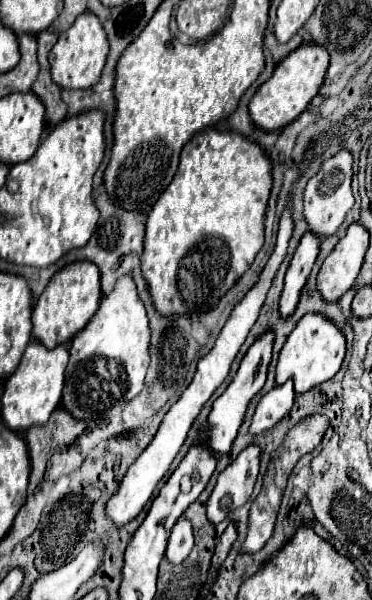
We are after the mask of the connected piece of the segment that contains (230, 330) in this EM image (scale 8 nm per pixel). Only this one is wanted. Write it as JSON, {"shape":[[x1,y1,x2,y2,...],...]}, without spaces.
{"shape":[[287,207,281,215,281,221,279,221,279,235,277,235,277,243,275,243,275,249,269,257,269,263,265,265,265,269,261,271,259,275,259,281,245,293,245,297,235,305,235,309,231,311,227,323,223,325,213,349,199,359,197,363,197,373,191,381,191,385,183,391,183,395,179,397,179,401,175,405,171,405,171,409,167,411,165,419,161,421,161,427,157,431,157,435,153,437,153,441,149,443,149,447,137,457,137,461,125,471,125,475,119,479,119,487,117,491,111,495,111,499,107,501,107,517,113,521,113,525,117,529,121,529,125,523,129,523,133,517,137,517,143,509,143,505,147,503,147,499,151,497,151,493,155,491,155,485,161,481,161,477,167,473,171,461,175,459,175,455,179,453,181,445,185,443,185,437,195,421,195,417,199,415,201,407,209,401,209,397,213,395,213,391,225,381,225,377,229,375,229,367,235,359,235,355,239,353,249,329,253,327,253,323,257,321,259,317,259,309,263,307,265,303,265,297,267,297,267,291,271,287,271,281,279,269,279,265,283,263,285,255,287,255,287,247,289,247,289,239,291,239,291,233,293,233,293,215,291,215,291,207]]}

